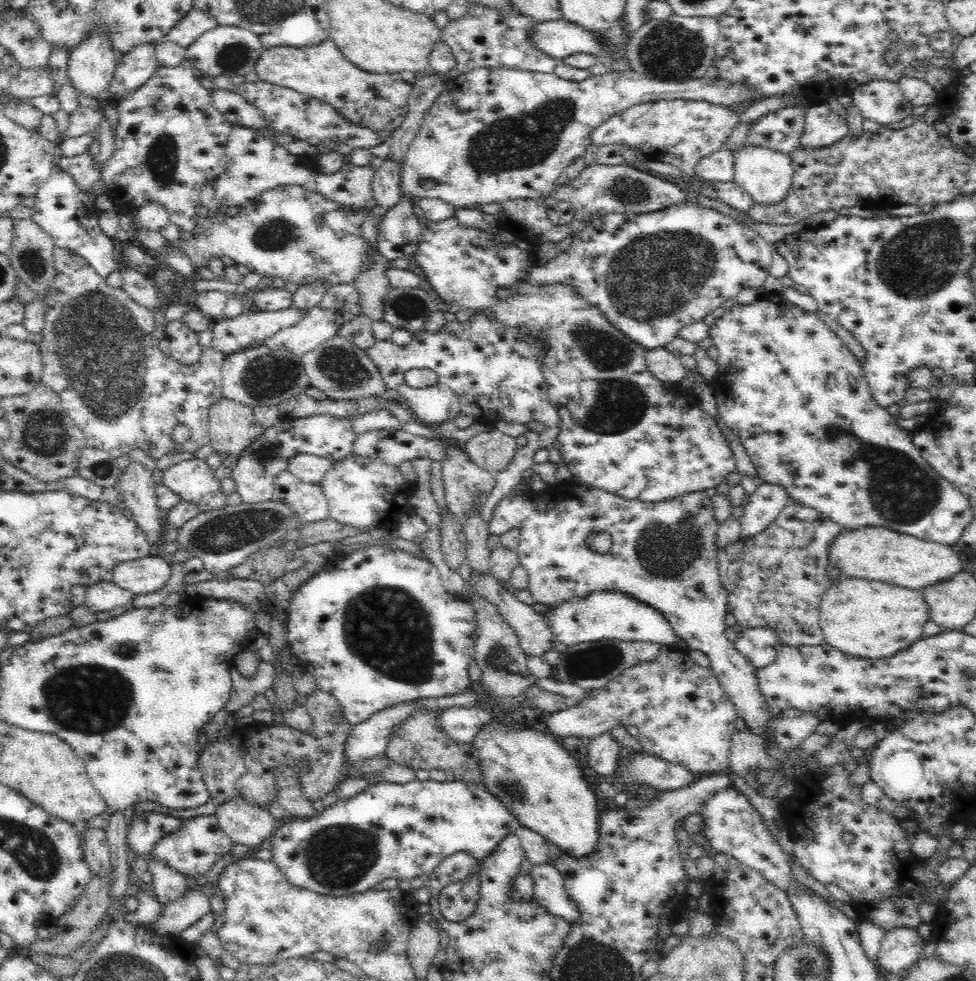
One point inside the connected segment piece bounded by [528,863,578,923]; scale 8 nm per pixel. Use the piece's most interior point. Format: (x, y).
(548, 890)

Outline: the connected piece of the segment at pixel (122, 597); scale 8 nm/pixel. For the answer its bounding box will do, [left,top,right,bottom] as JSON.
[83,583,133,614]

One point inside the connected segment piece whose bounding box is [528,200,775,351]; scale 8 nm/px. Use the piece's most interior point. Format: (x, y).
(681, 262)

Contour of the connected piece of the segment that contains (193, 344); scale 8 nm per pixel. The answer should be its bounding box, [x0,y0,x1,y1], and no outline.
[165,318,202,364]

